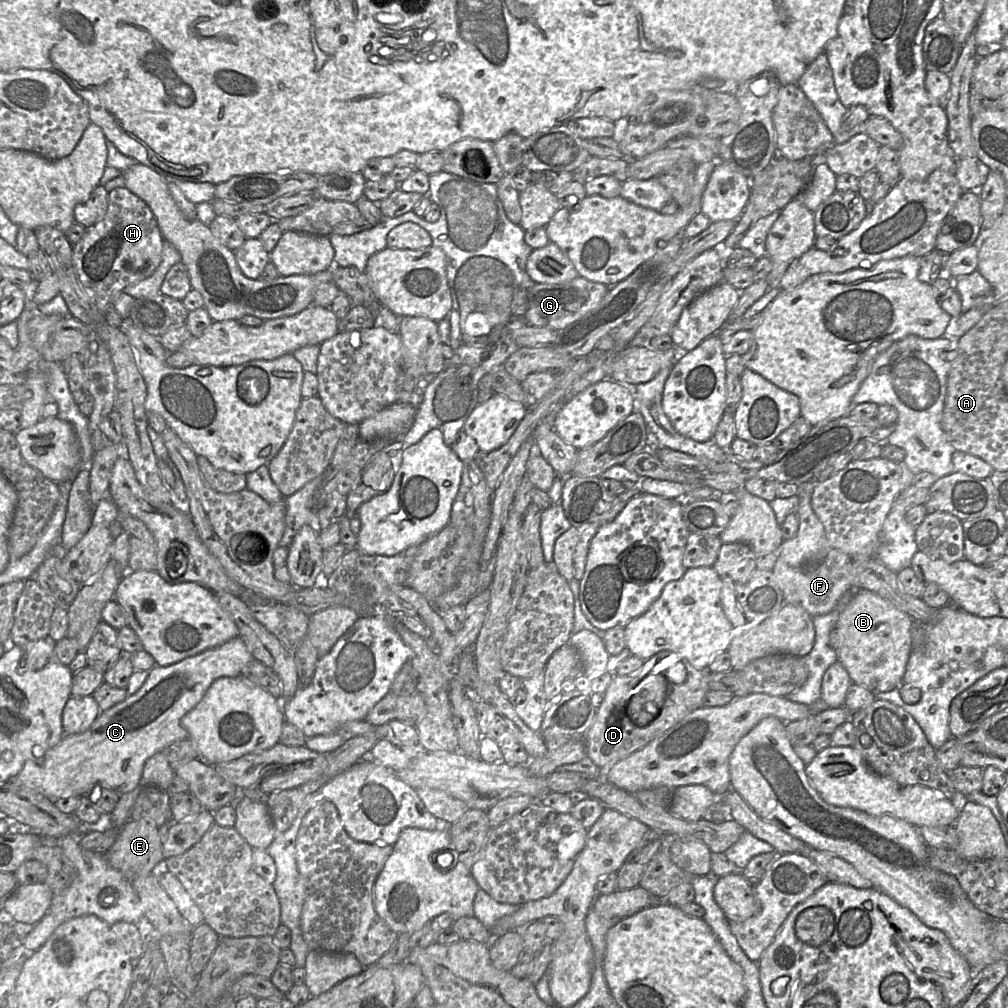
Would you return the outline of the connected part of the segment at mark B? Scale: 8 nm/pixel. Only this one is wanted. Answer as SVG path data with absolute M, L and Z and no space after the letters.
M867 589L856 590L856 594L840 612L835 624L839 633L839 645L835 649L838 661L846 669L852 683L866 687L874 695L899 687L911 653L913 621L910 615L876 593Z

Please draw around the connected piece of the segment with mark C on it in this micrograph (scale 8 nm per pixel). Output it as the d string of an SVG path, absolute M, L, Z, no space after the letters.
M238 636L177 663L168 666L155 665L149 670L147 679L137 692L113 707L101 711L85 732L64 735L56 746L45 752L43 757L26 761L14 779L54 803L60 798L85 796L96 784L107 787L120 796L131 792L141 785L143 767L150 757L176 741L189 739L189 733L181 725L180 720L203 699L213 681L220 677L240 676L243 668L253 659L244 641Z

